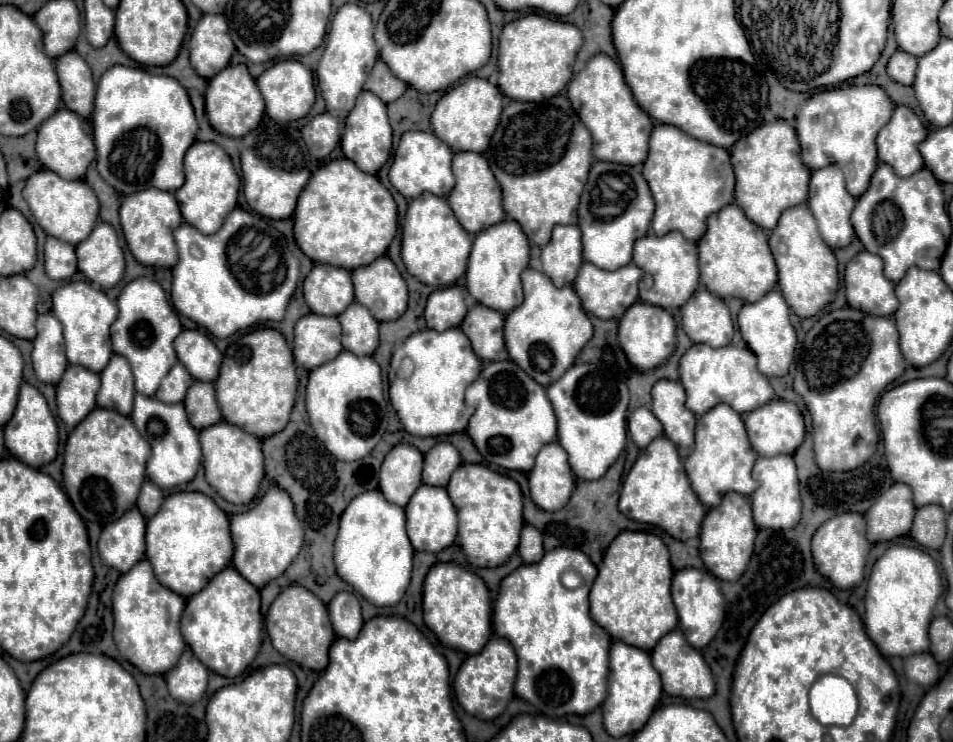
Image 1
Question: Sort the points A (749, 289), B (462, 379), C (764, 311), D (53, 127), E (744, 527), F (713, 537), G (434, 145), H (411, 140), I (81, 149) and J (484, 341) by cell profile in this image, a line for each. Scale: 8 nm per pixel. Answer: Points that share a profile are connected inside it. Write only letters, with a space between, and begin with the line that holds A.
A
B
C
D I
E F
G H
J

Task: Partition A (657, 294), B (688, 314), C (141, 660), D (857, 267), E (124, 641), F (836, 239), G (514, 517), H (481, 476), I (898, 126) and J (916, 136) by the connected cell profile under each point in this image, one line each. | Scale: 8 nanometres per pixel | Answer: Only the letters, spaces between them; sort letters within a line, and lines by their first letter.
A
B
C E
D
F
G H
I J

